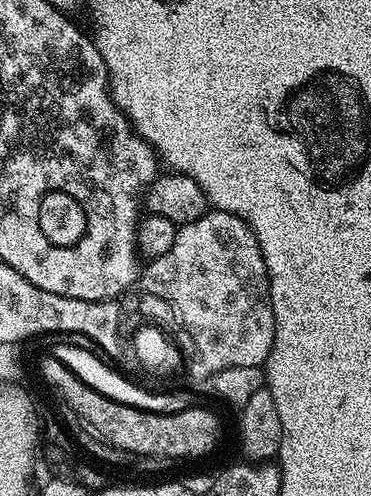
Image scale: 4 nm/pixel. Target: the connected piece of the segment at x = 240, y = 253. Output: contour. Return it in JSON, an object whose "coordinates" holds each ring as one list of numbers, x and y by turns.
{"coordinates":[[209,210,194,222,179,225,170,250,145,264,134,285,136,308,180,349,183,367,194,379,211,381,214,374,230,370,230,366,267,365,276,329,268,297,268,271,262,250,242,218]]}

